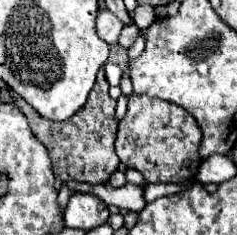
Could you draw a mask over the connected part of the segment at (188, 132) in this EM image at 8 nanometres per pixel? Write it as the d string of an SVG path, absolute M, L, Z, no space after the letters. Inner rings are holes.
M136 96L128 100L128 110L118 124L116 136L116 154L128 166L144 174L146 182L172 182L182 184L192 180L200 166L200 148L202 130L192 114L182 106L160 98Z

